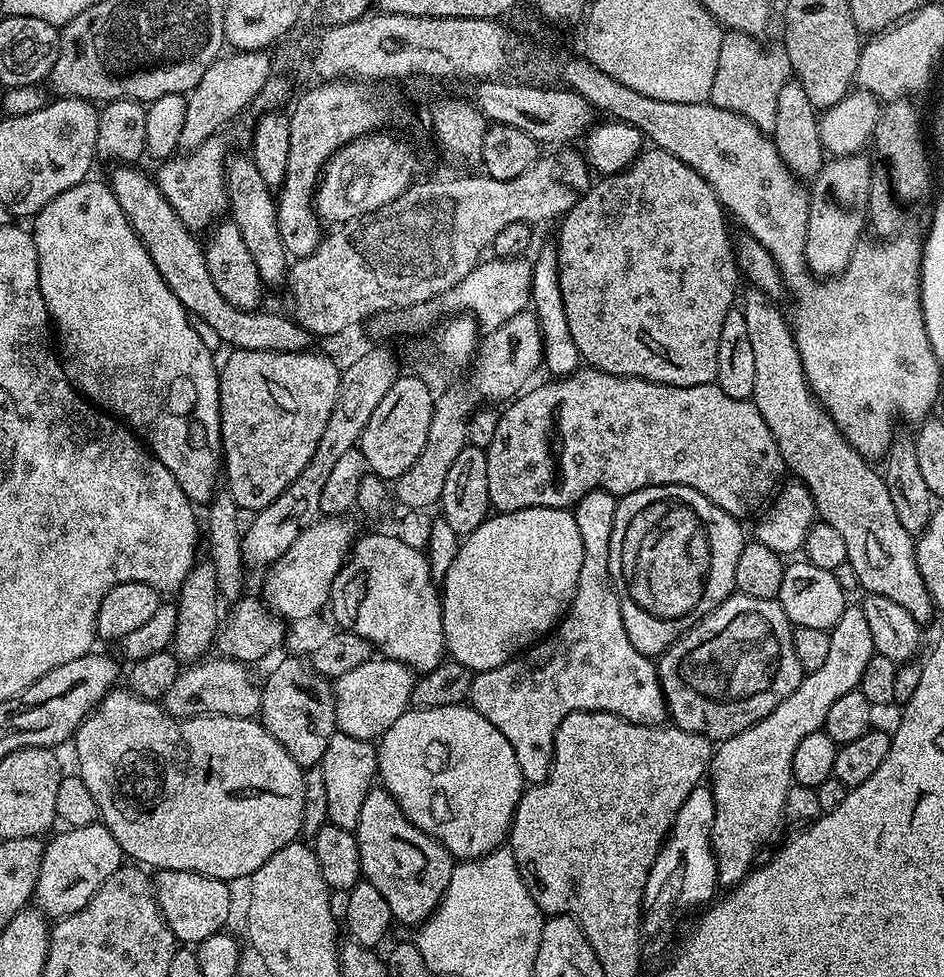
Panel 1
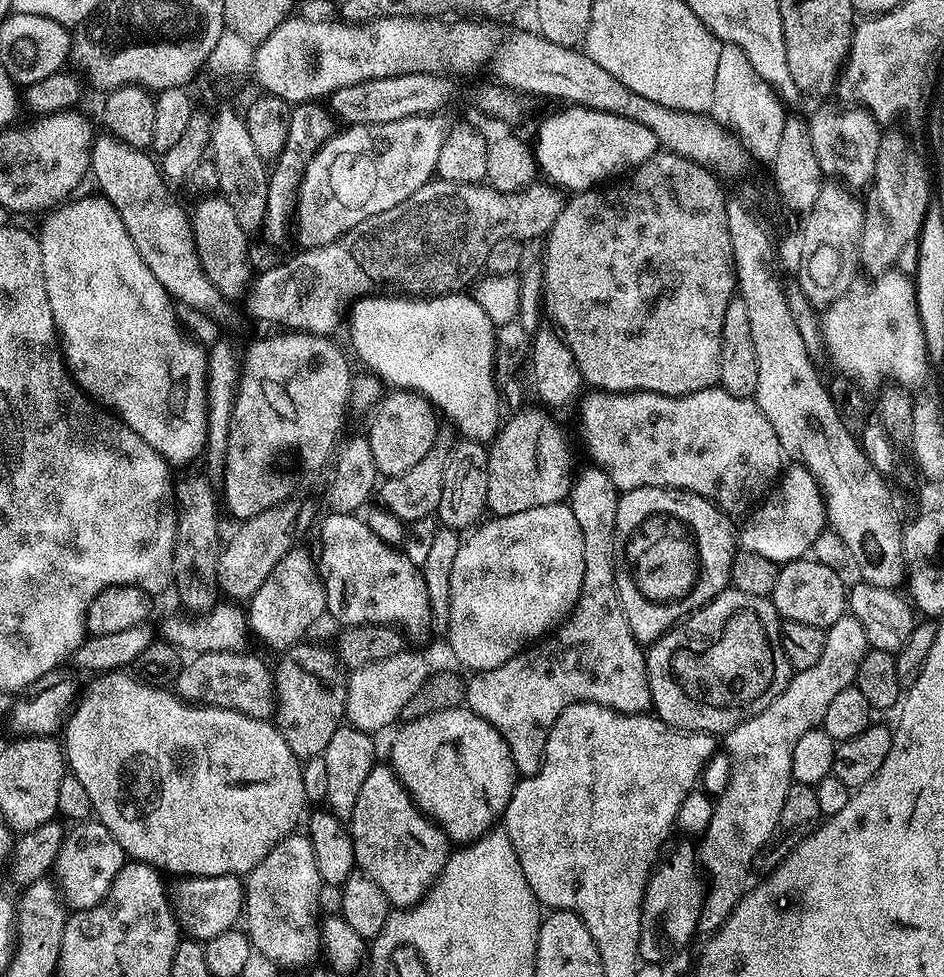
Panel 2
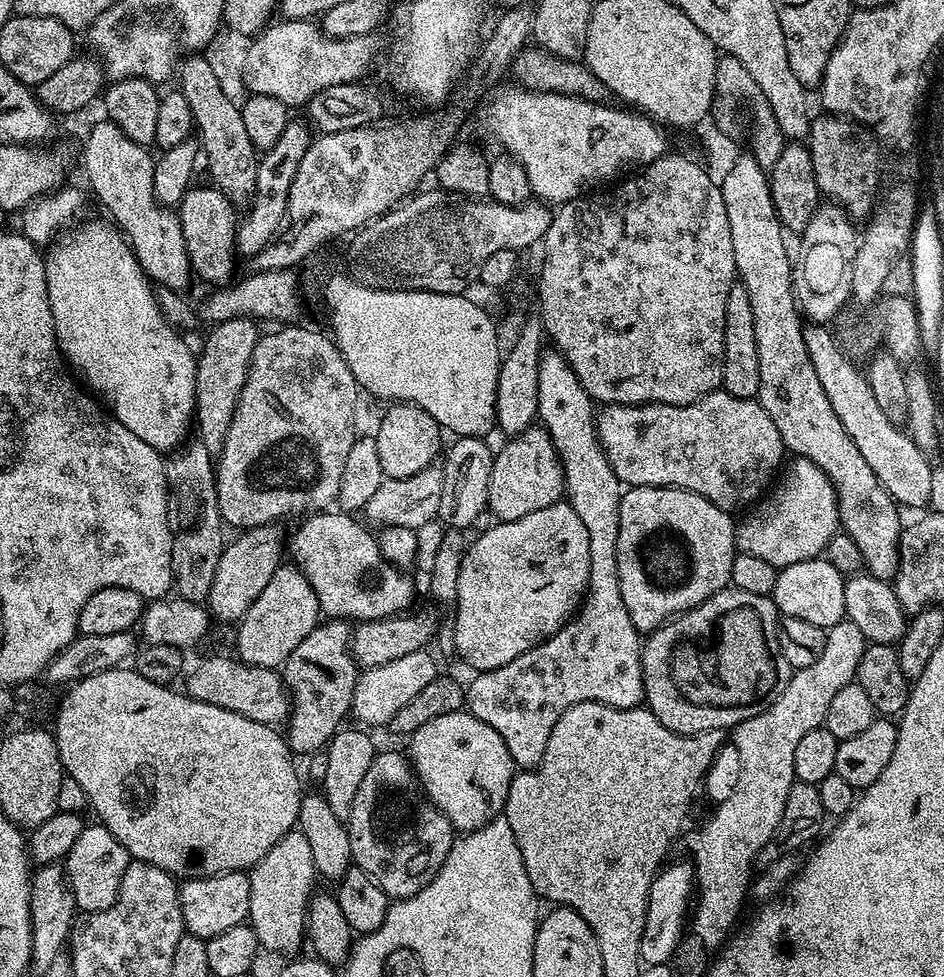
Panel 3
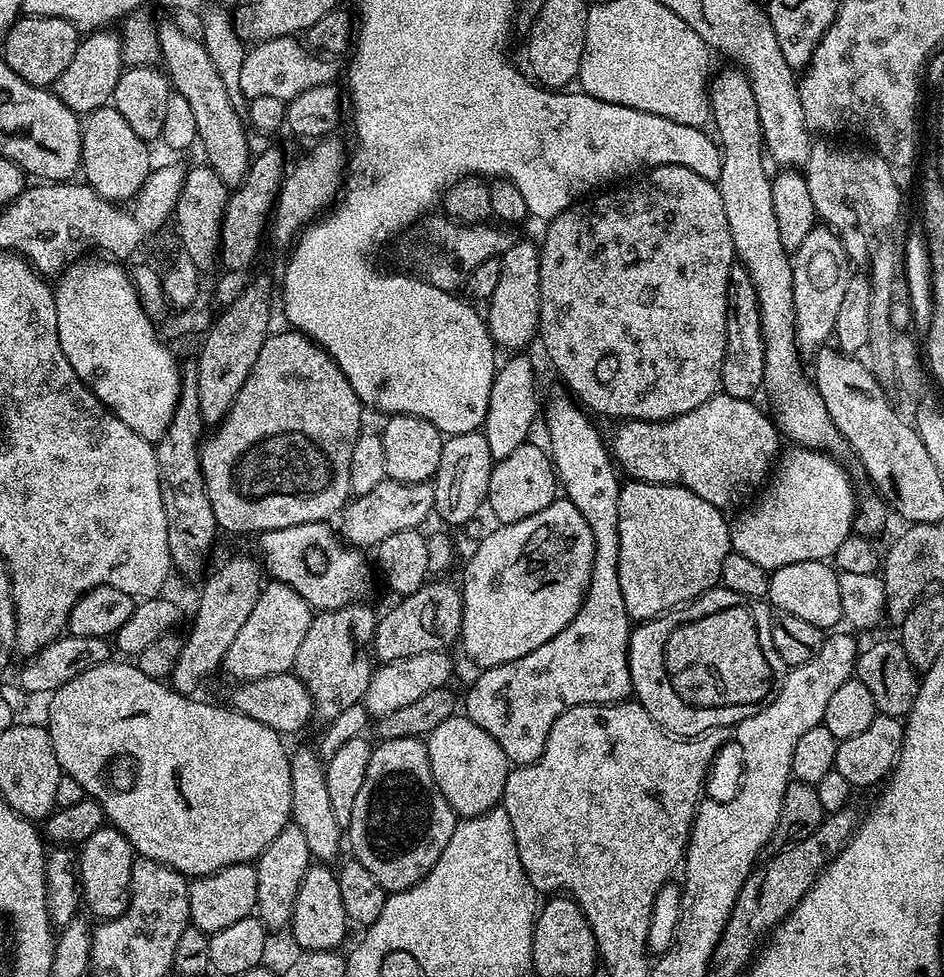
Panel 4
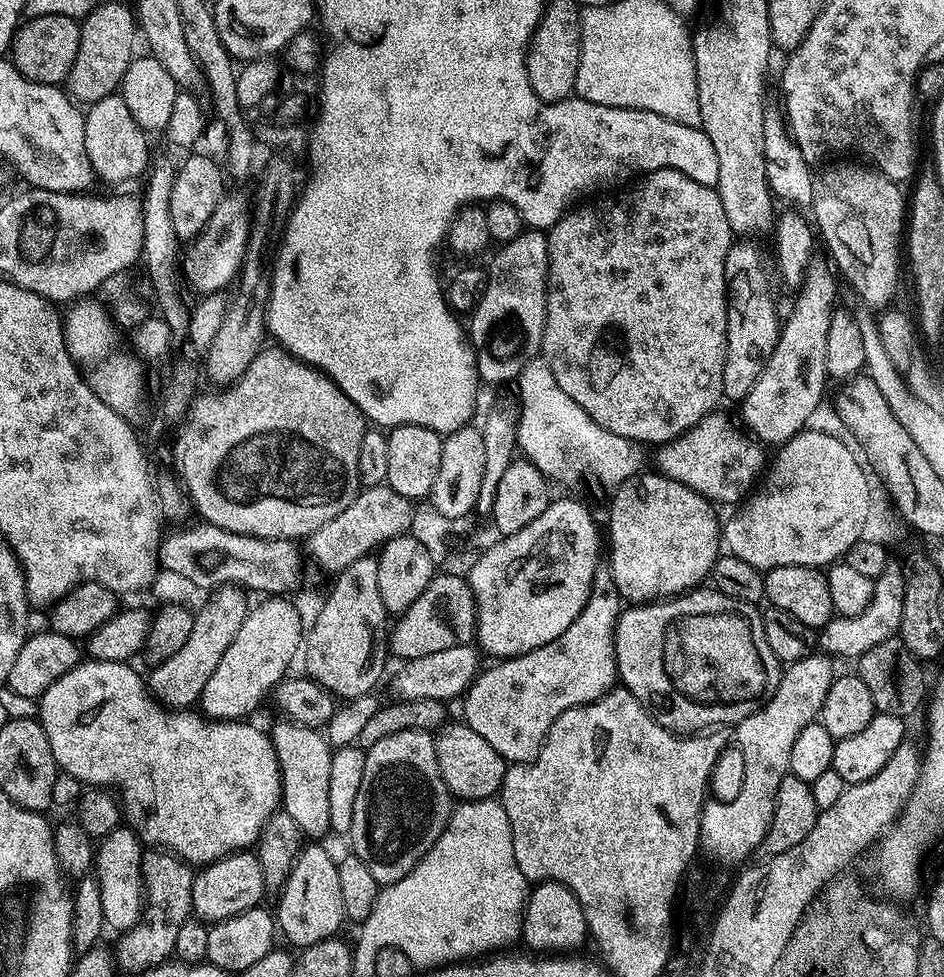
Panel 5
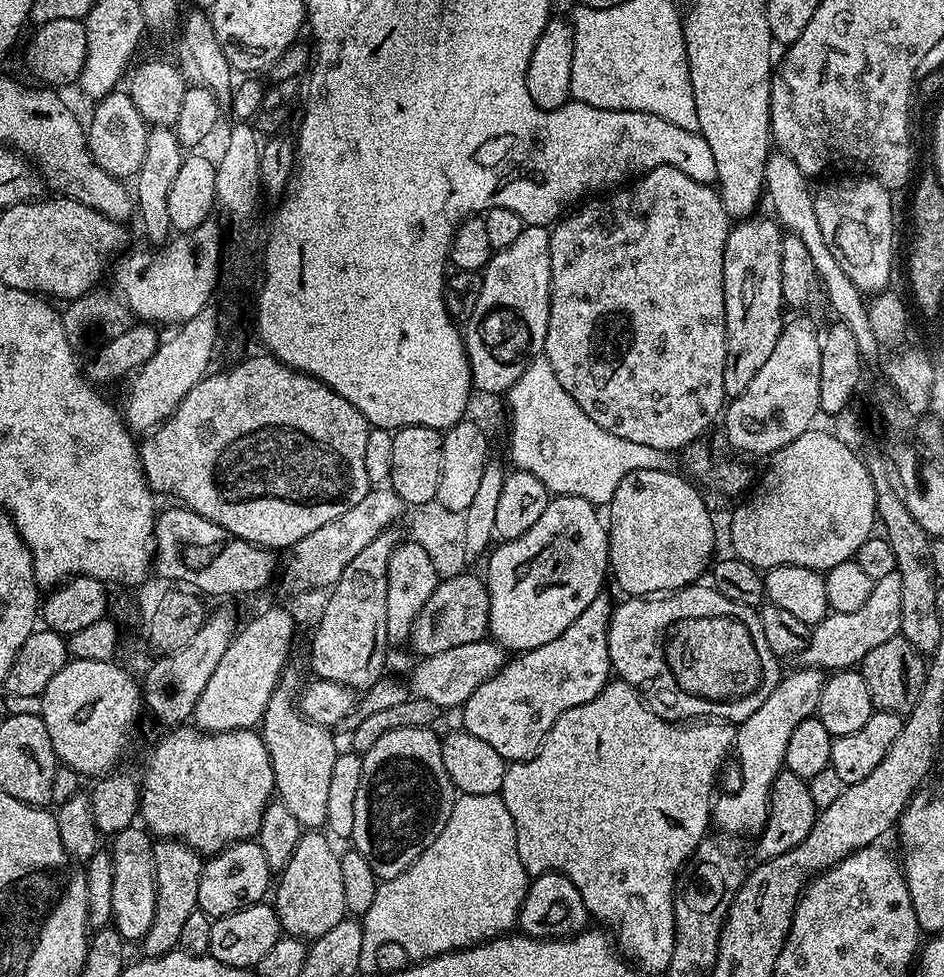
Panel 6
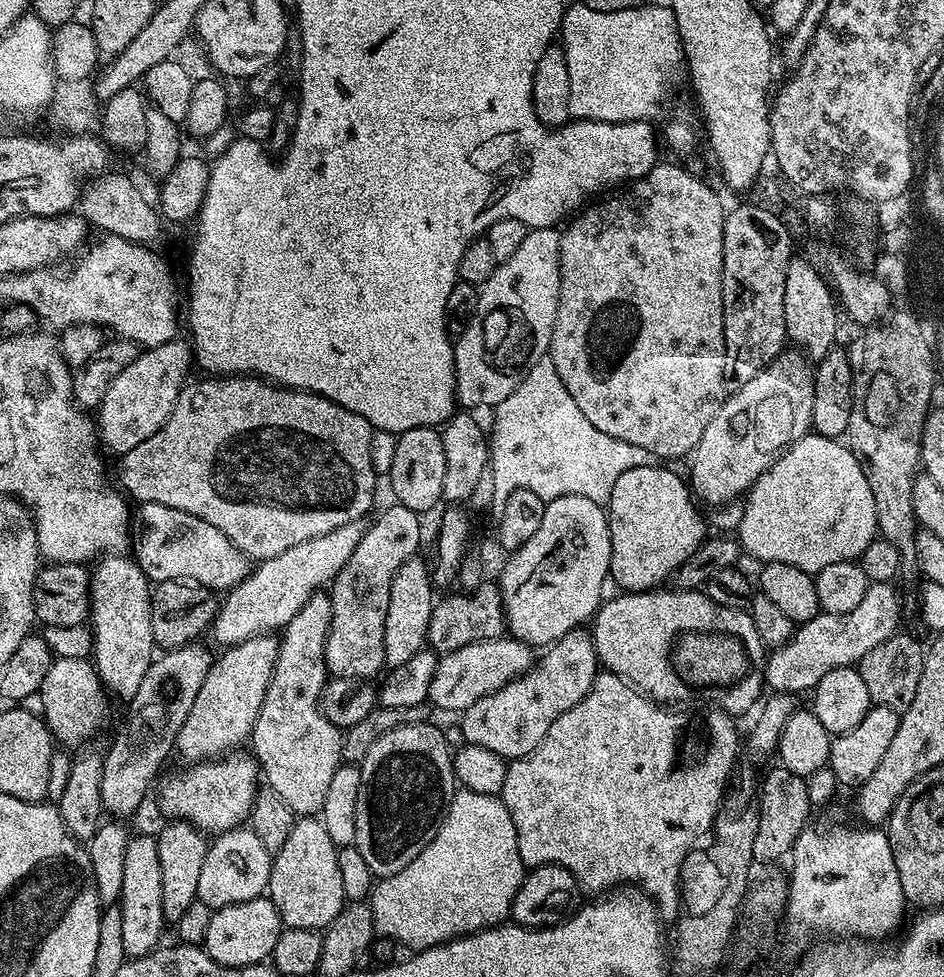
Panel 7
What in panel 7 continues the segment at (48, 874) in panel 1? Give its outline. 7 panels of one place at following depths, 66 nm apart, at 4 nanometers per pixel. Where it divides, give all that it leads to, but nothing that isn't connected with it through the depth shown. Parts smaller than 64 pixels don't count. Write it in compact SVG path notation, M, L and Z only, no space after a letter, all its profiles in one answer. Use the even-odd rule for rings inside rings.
M133 835L126 846L118 901L122 912L122 941L128 958L149 955L155 952L161 943L160 935L163 934L164 928L166 929L163 897L162 866L158 858L156 836Z

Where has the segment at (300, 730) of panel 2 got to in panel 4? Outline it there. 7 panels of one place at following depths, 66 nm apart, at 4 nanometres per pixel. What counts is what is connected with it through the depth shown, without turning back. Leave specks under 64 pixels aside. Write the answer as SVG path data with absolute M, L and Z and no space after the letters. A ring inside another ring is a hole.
M357 602L335 608L333 612L317 611L310 622L310 630L306 630L306 638L302 638L302 646L298 646L294 671L306 690L310 690L317 721L332 721L342 710L364 699L374 671L370 649L378 619L377 613L372 613L366 605Z

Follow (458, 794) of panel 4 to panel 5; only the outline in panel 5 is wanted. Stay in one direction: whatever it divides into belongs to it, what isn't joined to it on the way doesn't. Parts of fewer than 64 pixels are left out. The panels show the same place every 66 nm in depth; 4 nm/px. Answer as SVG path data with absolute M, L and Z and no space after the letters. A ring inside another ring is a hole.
M449 723L436 736L436 757L440 777L446 782L449 792L464 802L495 797L504 781L506 762L498 754L498 750L494 750L494 746L486 742L486 738L474 734L474 730L470 730L467 724L451 724Z

